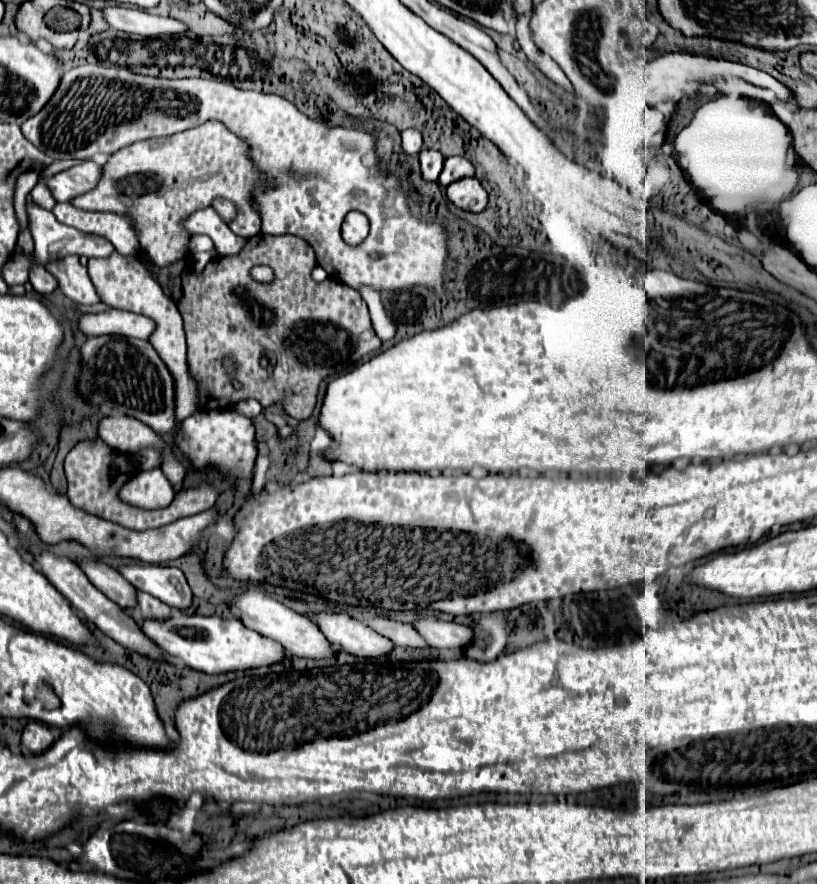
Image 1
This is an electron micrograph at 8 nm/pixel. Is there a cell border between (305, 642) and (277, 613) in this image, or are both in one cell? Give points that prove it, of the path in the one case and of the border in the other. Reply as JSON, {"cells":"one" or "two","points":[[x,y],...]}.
{"cells":"one","points":[[291,631]]}

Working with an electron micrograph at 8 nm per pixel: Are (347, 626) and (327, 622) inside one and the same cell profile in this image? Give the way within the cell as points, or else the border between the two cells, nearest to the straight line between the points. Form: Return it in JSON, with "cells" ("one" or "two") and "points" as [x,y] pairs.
{"cells":"one","points":[[337,619]]}

